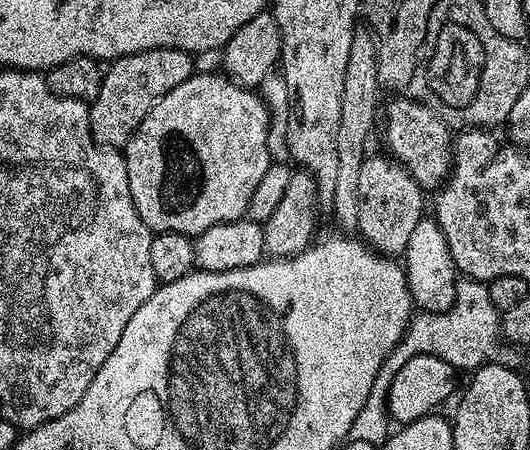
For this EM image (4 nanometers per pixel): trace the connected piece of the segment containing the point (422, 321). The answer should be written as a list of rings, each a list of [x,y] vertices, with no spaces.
[[[461,278],[457,282],[455,302],[448,312],[418,311],[410,320],[408,328],[405,329],[405,337],[397,343],[395,350],[379,370],[379,374],[371,386],[371,394],[367,394],[369,404],[374,403],[376,400],[379,400],[379,402],[387,400],[388,390],[396,372],[408,359],[415,358],[416,355],[437,355],[445,362],[449,362],[457,370],[463,370],[463,368],[476,370],[482,364],[492,361],[494,358],[502,364],[512,365],[514,363],[514,349],[512,347],[471,348],[471,344],[475,342],[475,336],[477,336],[477,328],[479,328],[479,310],[485,308],[485,296],[488,292],[488,283]]]

